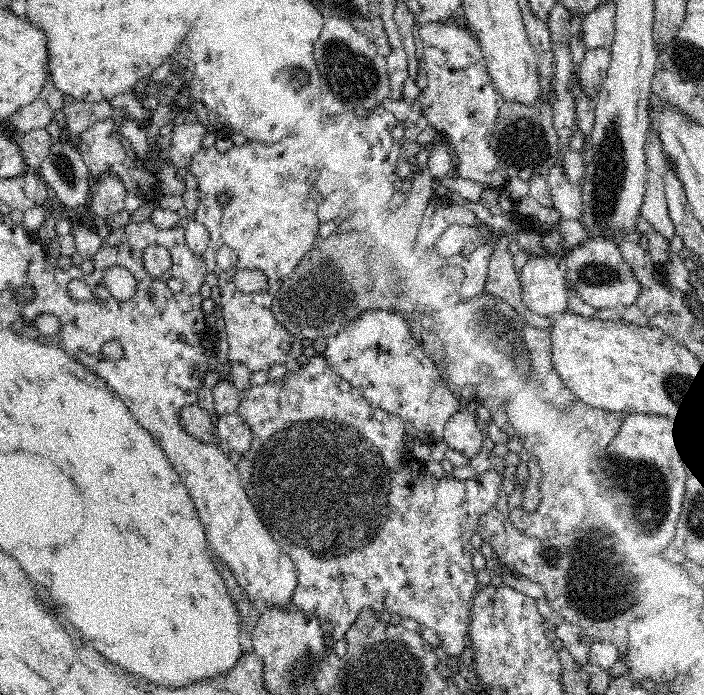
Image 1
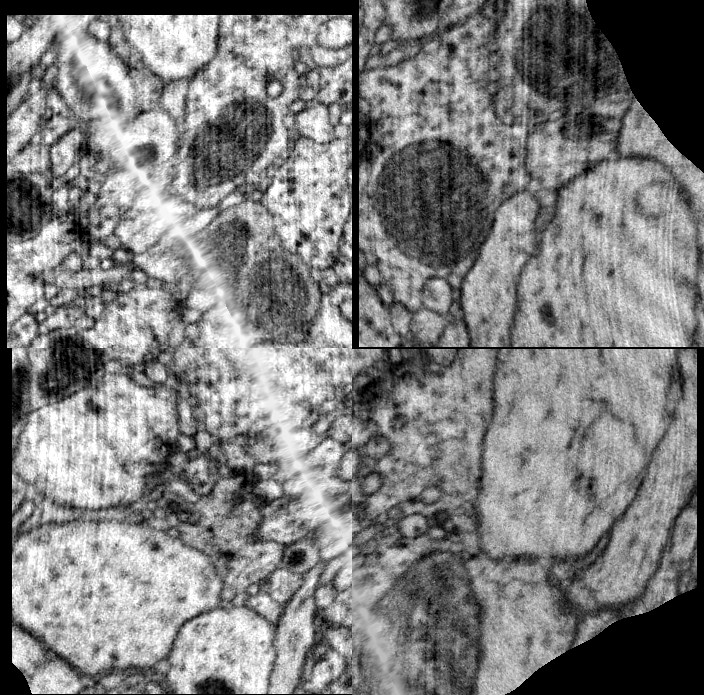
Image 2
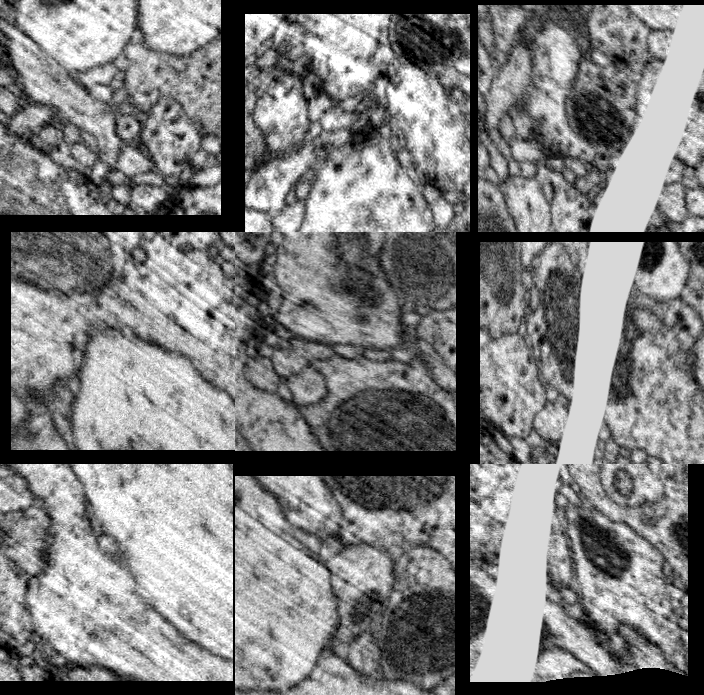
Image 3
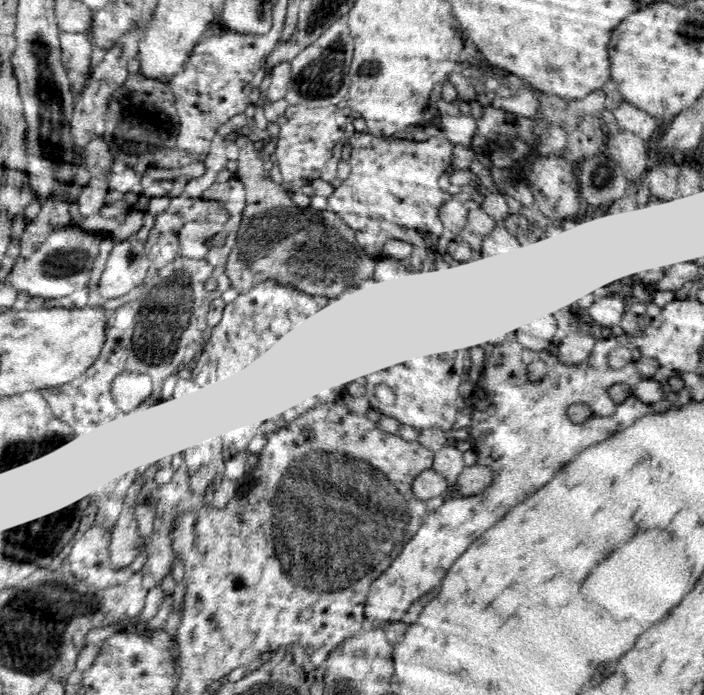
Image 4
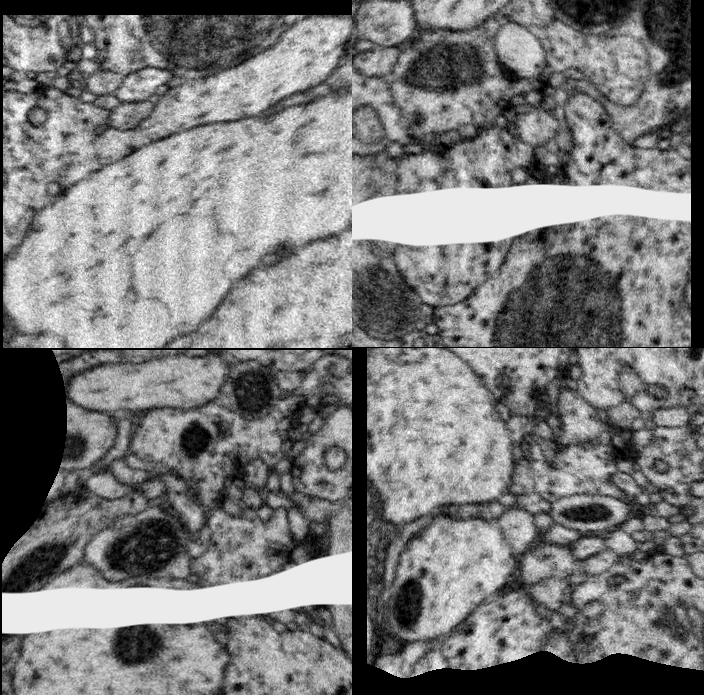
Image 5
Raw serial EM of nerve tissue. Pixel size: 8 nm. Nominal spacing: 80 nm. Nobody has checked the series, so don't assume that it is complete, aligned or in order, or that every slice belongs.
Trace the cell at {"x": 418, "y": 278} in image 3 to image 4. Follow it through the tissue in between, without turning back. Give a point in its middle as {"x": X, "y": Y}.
{"x": 306, "y": 245}

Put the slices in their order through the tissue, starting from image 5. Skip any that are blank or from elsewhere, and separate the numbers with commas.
5, 1, 4, 2, 3

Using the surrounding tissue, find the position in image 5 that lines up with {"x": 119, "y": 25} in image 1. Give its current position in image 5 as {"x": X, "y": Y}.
{"x": 444, "y": 420}

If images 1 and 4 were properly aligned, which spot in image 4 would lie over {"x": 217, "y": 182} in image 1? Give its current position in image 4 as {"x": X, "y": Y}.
{"x": 433, "y": 168}

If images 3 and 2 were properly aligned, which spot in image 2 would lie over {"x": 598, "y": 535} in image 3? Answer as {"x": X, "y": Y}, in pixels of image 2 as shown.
{"x": 399, "y": 22}

